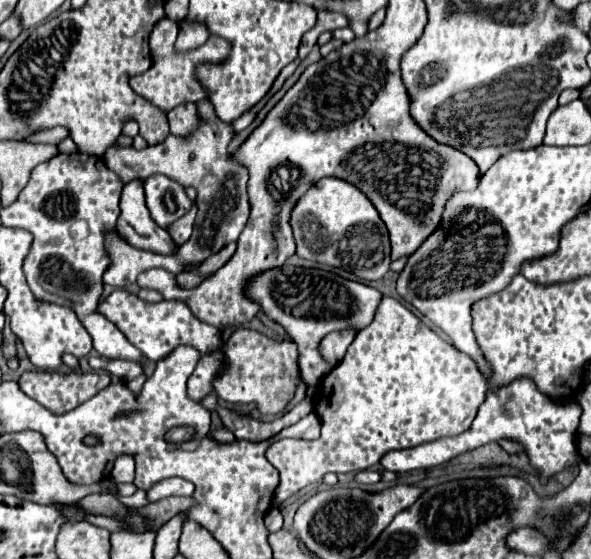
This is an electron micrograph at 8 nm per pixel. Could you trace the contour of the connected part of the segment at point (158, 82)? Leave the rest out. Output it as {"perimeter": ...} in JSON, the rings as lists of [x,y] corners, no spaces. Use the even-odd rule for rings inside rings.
{"perimeter":[[[168,18],[160,20],[150,36],[152,68],[130,80],[130,86],[134,88],[134,92],[148,98],[152,104],[156,104],[164,112],[170,112],[172,108],[176,108],[184,102],[196,104],[196,100],[208,98],[208,90],[196,80],[196,68],[206,62],[222,64],[228,58],[228,50],[230,50],[230,44],[220,36],[210,36],[206,40],[206,44],[202,44],[200,48],[196,48],[192,52],[176,52],[174,42],[176,42],[176,22],[172,22]]]}

